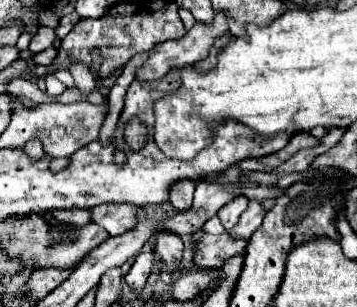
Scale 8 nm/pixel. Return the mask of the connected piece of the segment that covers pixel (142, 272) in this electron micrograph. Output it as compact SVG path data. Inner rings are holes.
M143 251L137 255L133 267L129 269L129 273L125 275L125 281L131 289L141 289L151 273L151 267L153 267L153 253L151 251Z

